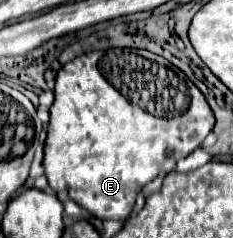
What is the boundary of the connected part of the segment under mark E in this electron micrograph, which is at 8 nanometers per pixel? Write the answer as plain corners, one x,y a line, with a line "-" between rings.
108,49
108,51
92,51
86,53
82,57
76,57
74,61
66,63
58,75
56,75
56,89
54,89
54,103
50,107
50,125
48,125
48,137
46,137
46,145
44,145
44,175
50,183
50,187
54,191
68,191
68,197
78,203
80,207
84,207
90,215
98,217
98,219
118,219
124,221
132,209
134,209
134,201
136,195
142,191
142,187
152,181
154,177
158,177
164,171
172,171
178,163
178,159
190,155
202,141
204,137
212,131
214,127
214,113
208,107
204,95
200,93
200,89
196,85
190,83
190,79
186,75
182,75
182,71
178,67
174,67
168,59
158,57
154,53
148,53
144,49

